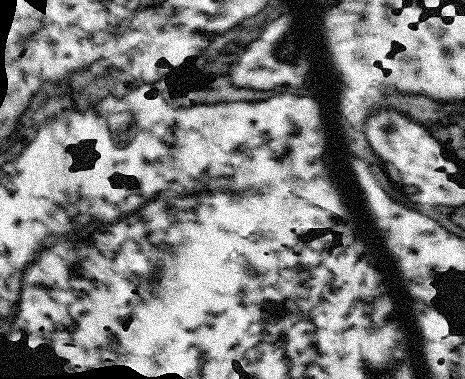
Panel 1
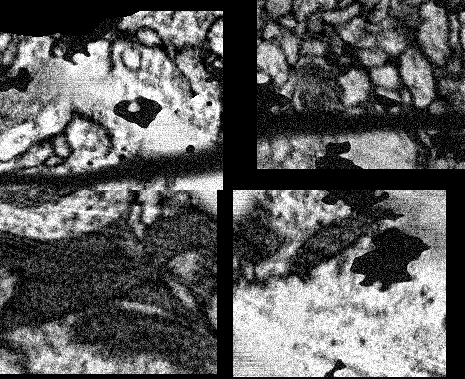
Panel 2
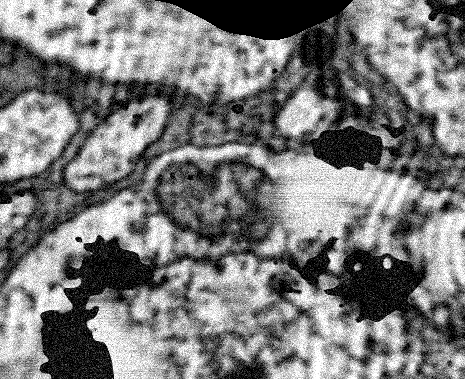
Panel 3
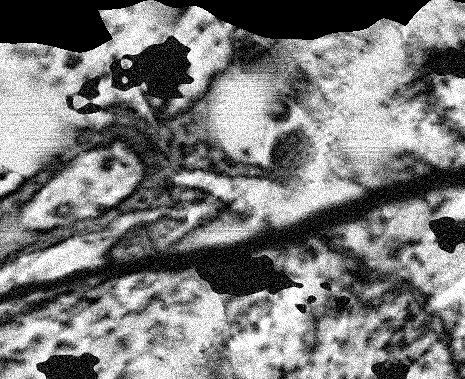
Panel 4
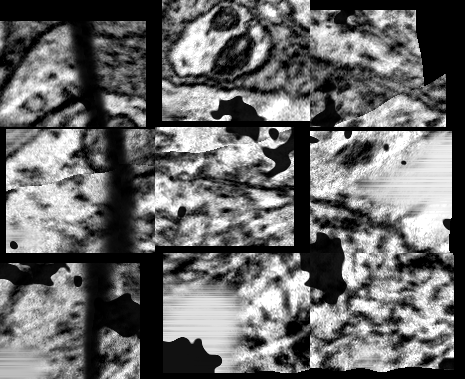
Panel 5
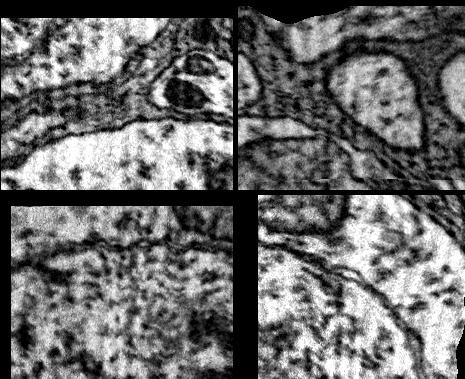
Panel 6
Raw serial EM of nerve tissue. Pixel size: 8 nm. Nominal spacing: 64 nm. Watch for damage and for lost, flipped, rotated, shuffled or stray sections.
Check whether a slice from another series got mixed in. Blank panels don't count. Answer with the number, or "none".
2

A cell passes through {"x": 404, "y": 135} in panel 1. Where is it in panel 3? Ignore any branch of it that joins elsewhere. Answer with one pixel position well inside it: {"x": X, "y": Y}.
{"x": 107, "y": 156}

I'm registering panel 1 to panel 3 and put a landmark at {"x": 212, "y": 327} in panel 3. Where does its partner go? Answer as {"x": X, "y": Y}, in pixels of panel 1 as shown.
{"x": 327, "y": 271}

